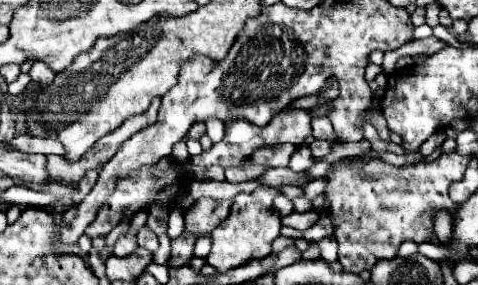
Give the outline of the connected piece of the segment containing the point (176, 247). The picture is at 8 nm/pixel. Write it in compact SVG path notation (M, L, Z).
M183 232L183 236L179 236L171 242L171 266L173 268L179 268L191 260L193 244L195 244L195 236L185 234L185 232Z

